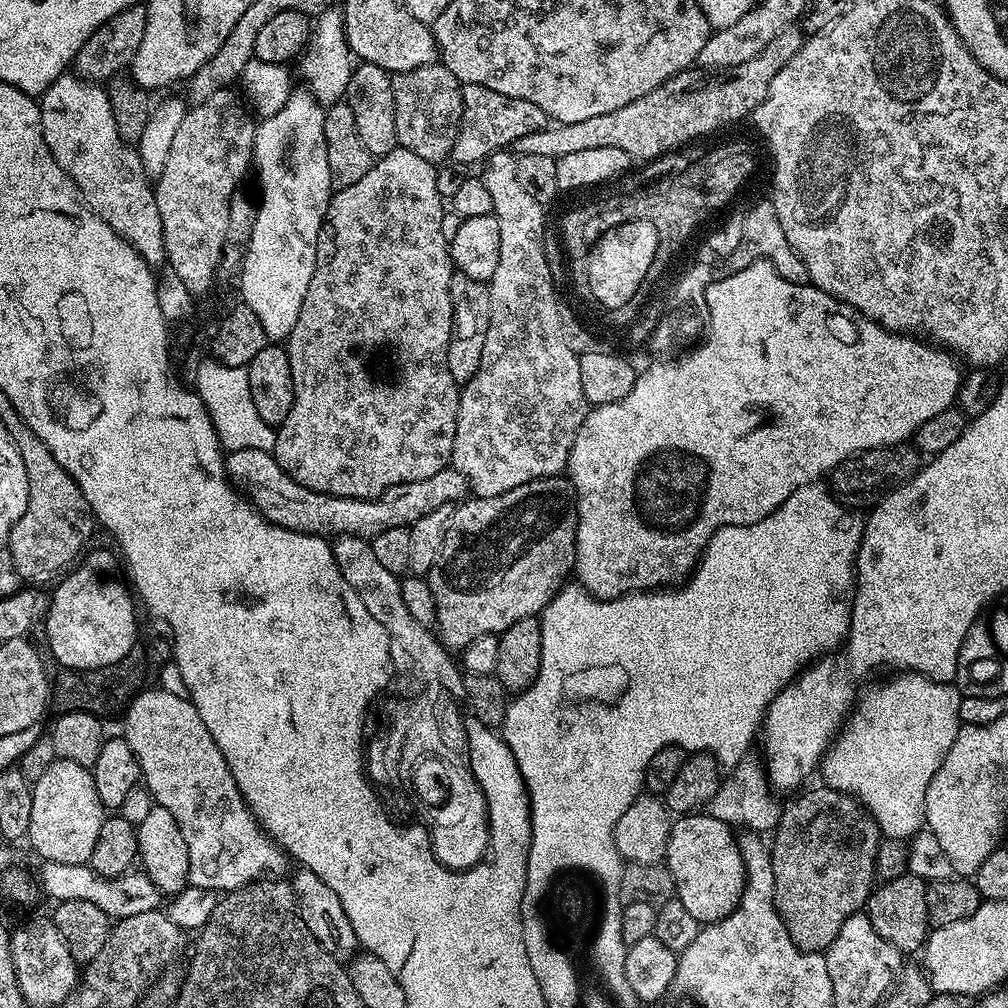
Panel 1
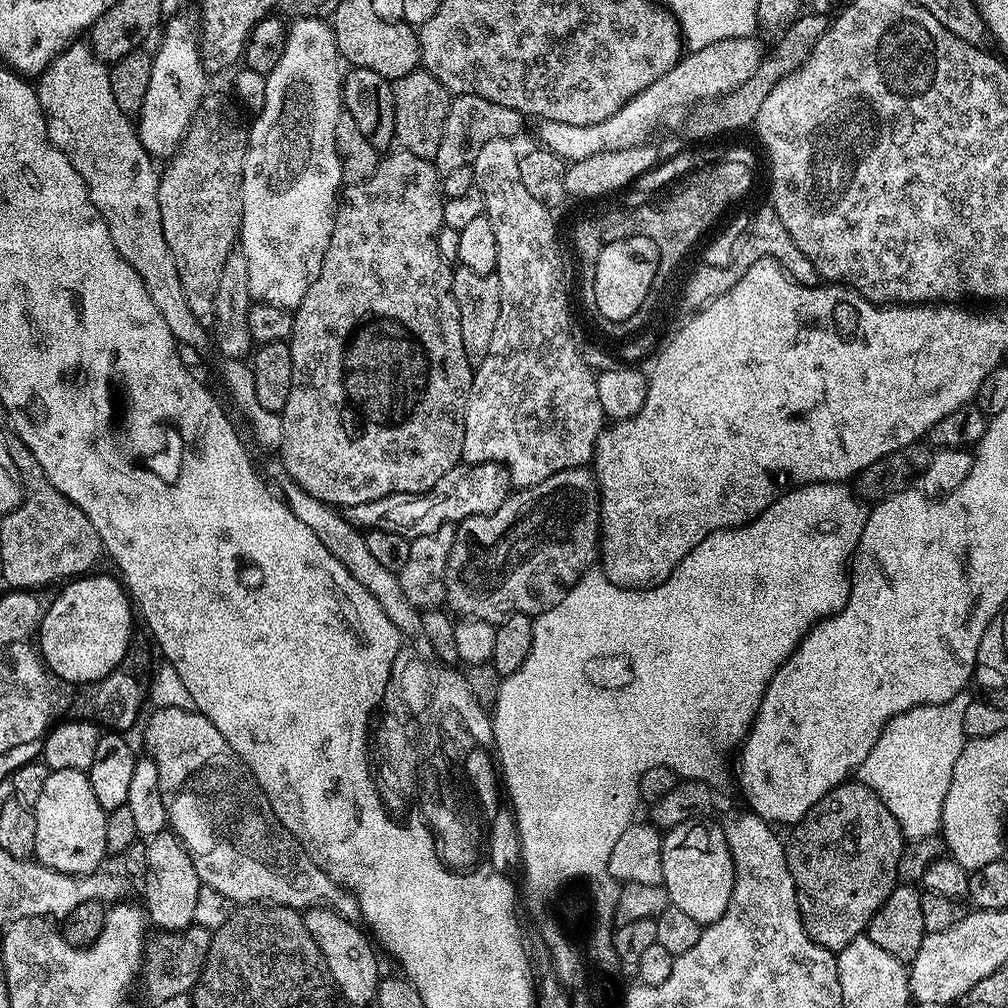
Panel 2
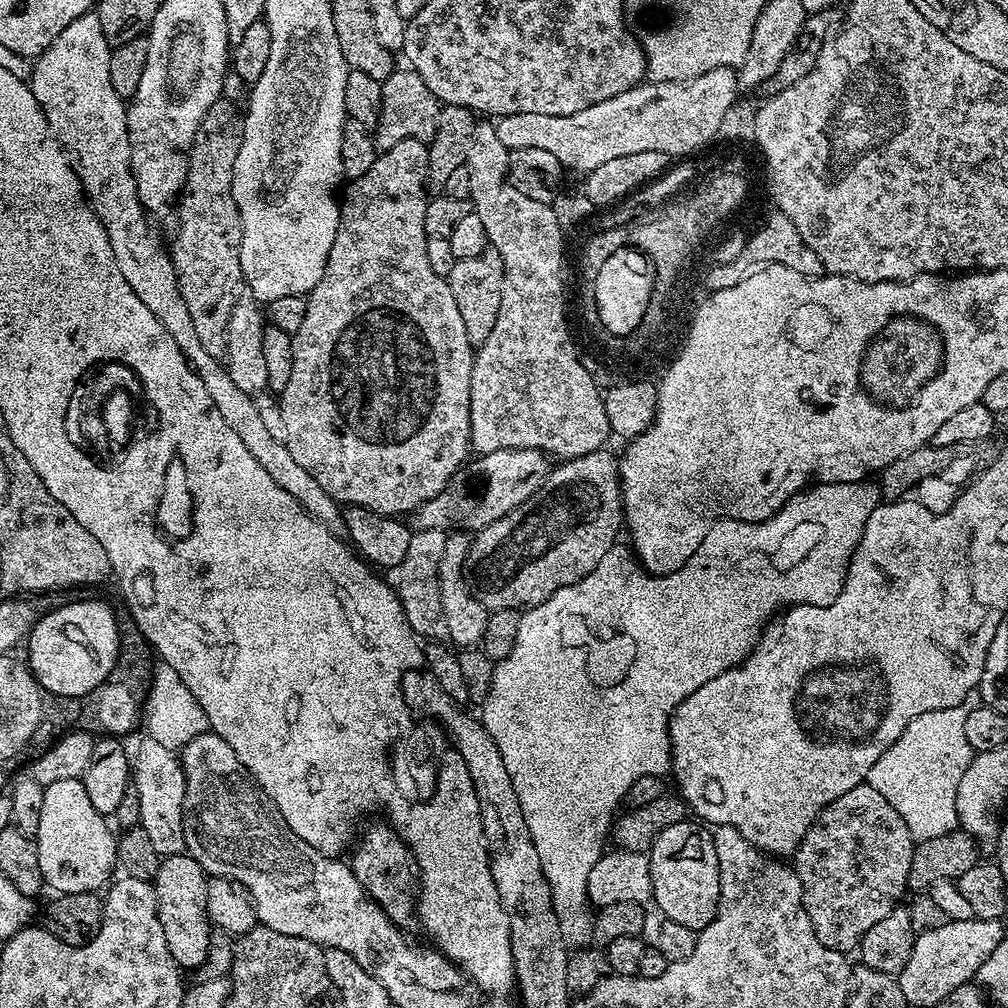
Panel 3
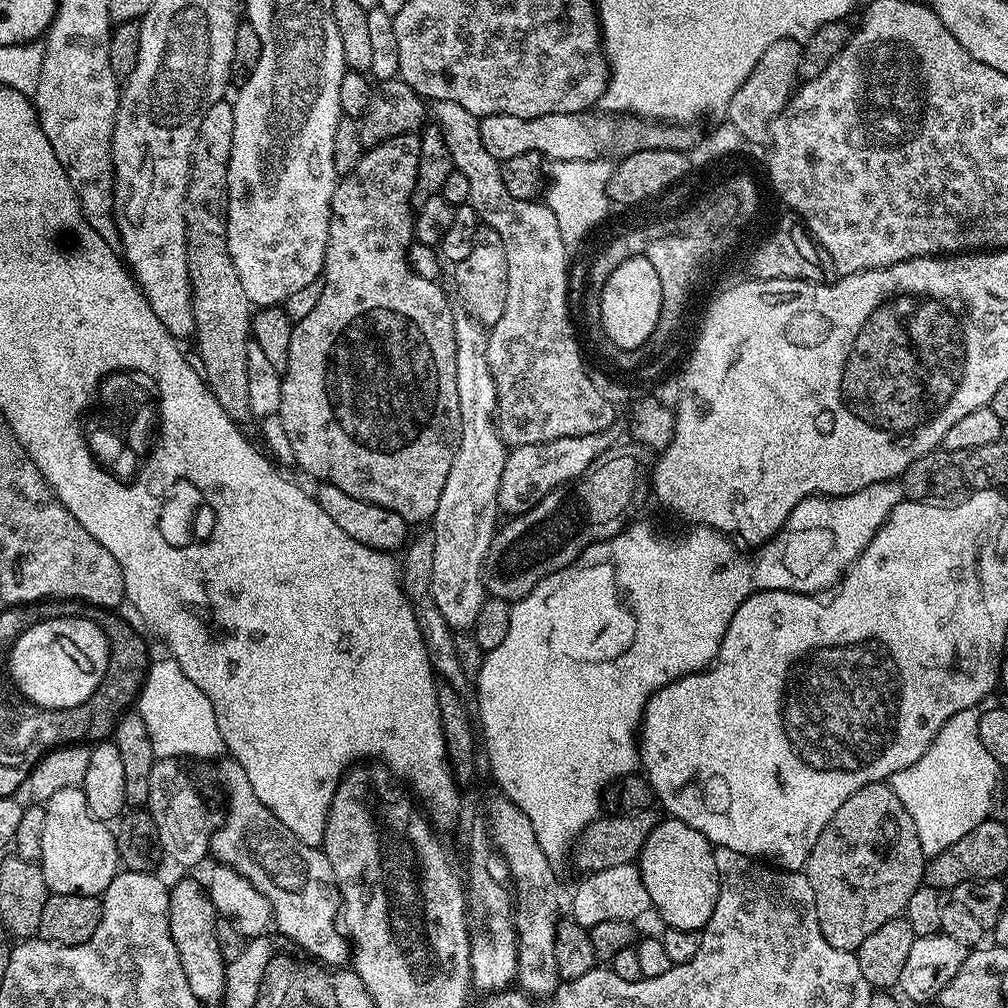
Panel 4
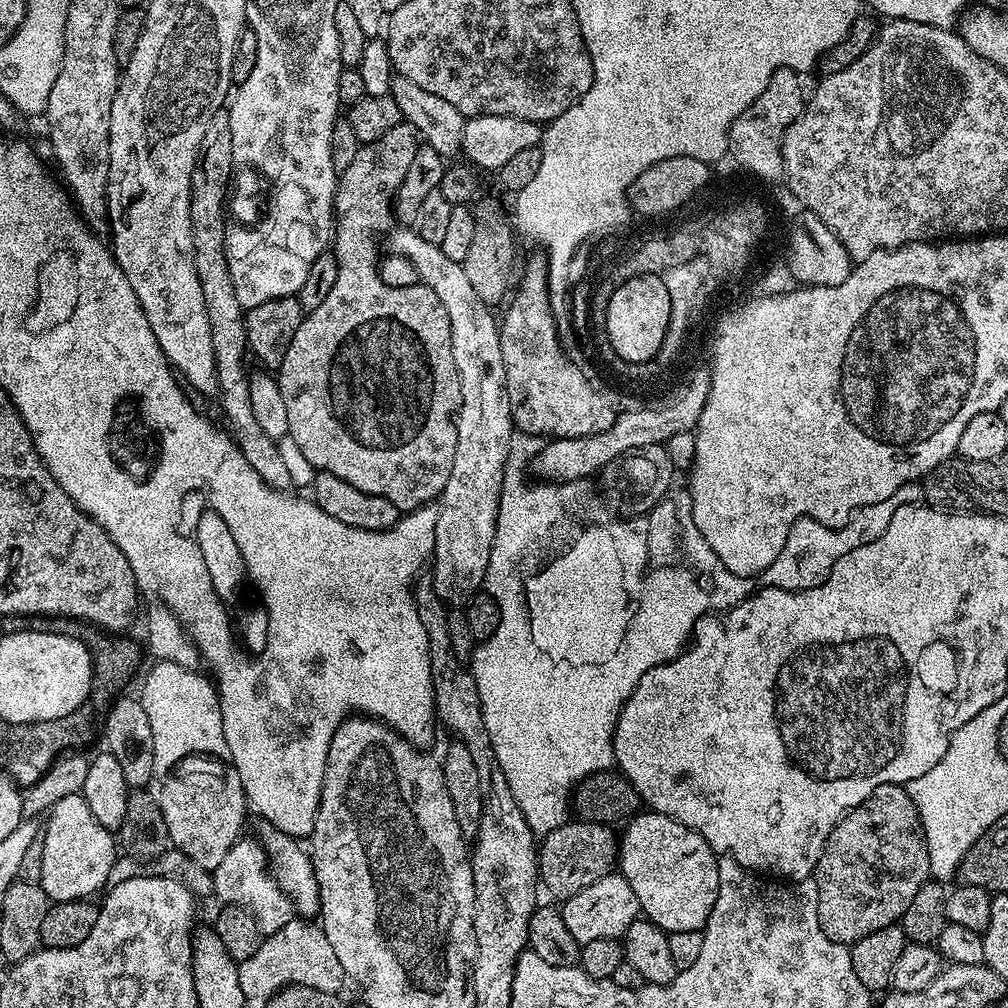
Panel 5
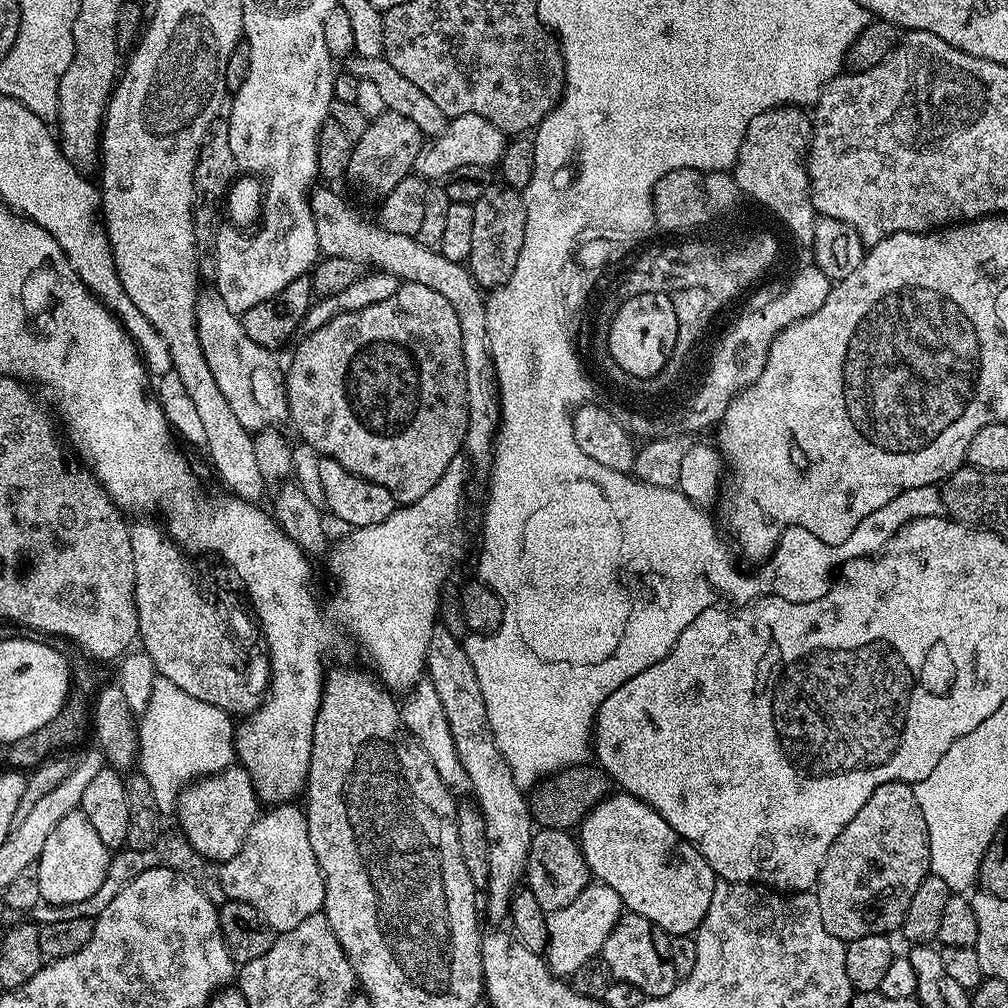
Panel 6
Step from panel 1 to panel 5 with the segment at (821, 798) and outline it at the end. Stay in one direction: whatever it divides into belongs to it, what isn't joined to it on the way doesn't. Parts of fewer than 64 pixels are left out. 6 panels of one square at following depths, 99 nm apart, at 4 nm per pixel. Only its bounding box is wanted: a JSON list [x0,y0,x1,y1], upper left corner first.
[816,786,931,946]

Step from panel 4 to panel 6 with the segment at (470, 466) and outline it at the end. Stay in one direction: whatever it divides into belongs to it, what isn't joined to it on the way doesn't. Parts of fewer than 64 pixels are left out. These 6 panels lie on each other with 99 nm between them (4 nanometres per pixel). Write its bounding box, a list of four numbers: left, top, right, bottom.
[310,187,500,465]

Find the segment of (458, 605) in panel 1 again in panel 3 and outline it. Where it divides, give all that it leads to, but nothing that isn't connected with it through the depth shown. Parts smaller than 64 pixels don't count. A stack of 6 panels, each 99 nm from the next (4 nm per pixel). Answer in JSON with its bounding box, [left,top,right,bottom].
[464,447,625,610]

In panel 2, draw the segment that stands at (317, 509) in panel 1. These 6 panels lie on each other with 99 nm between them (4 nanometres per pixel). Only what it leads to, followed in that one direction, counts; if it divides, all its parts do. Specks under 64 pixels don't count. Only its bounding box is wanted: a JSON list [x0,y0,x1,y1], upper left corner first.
[346,464,510,541]

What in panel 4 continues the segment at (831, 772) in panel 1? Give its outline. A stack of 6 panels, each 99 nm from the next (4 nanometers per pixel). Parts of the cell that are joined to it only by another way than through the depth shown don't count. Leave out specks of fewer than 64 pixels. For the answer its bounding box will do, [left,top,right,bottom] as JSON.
[890,707,1002,857]

